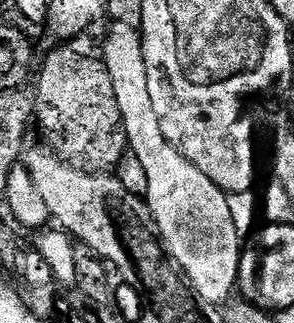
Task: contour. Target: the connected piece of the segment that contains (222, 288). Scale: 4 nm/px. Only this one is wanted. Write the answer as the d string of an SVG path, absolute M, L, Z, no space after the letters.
M113 21L109 26L102 61L109 77L112 78L112 88L116 93L117 106L120 108L129 149L136 154L143 163L144 170L147 171L148 190L144 199L148 205L151 221L163 248L166 249L167 257L180 269L189 287L194 289L204 302L217 306L225 305L231 299L229 296L236 292L238 271L244 251L243 237L238 235L236 225L232 222L232 214L228 211L228 195L198 167L192 166L164 136L163 127L160 126L160 120L148 93L141 33L128 23Z

